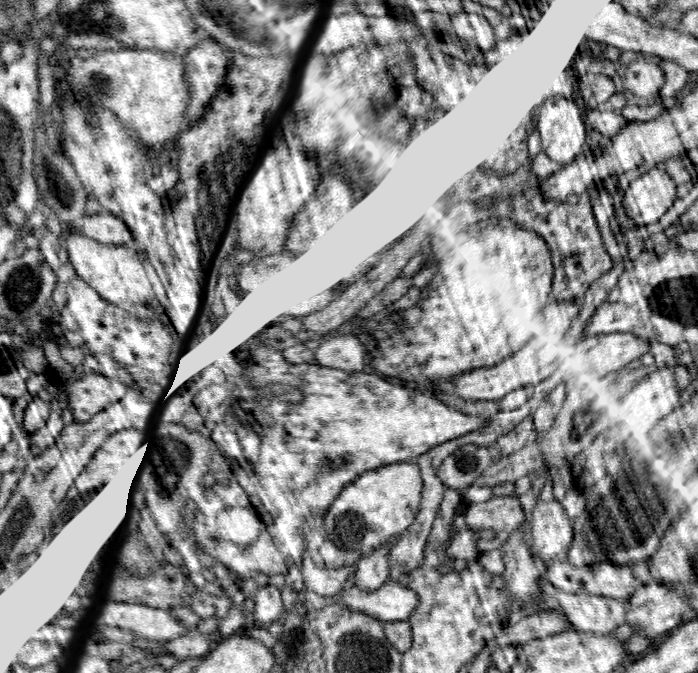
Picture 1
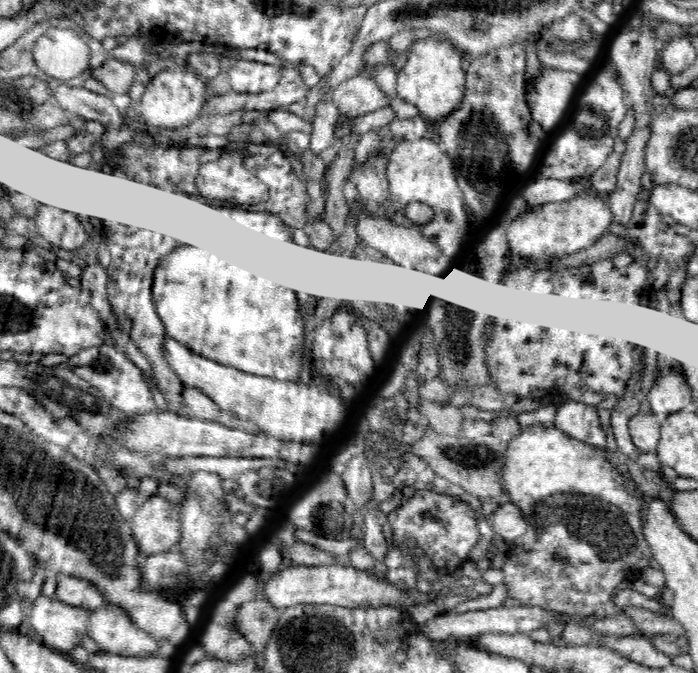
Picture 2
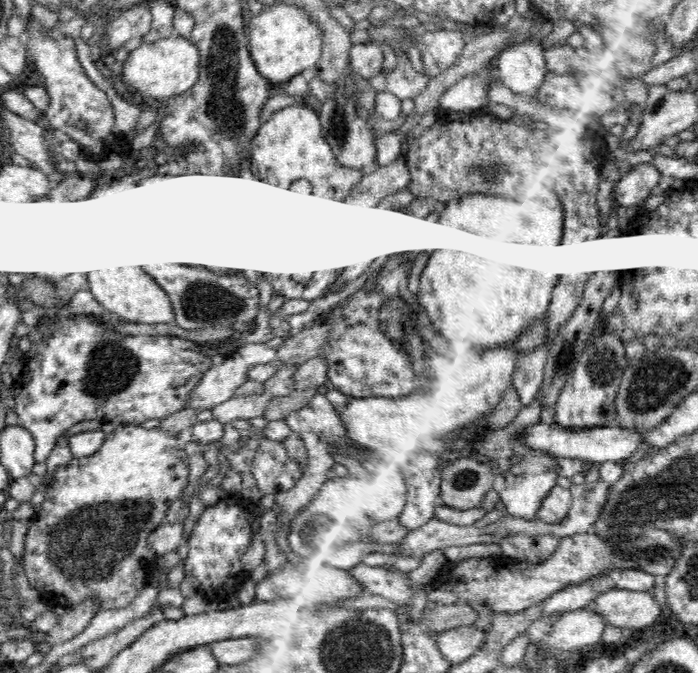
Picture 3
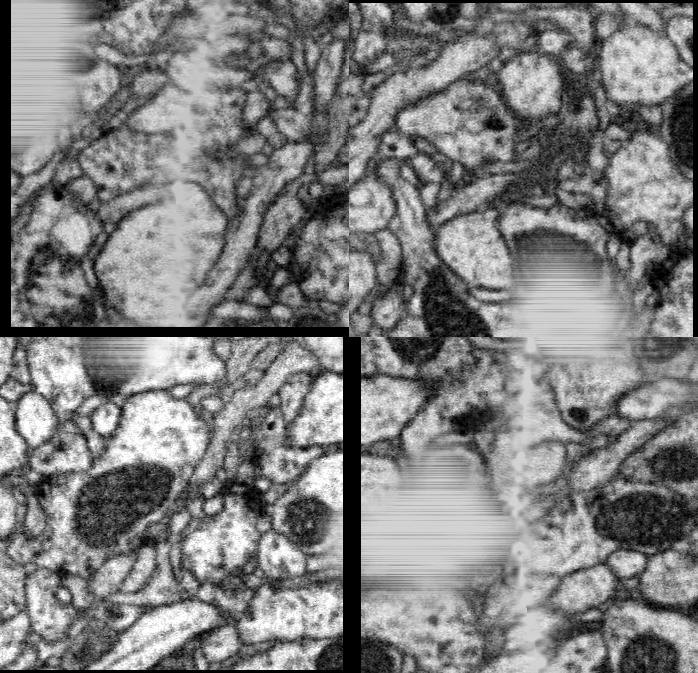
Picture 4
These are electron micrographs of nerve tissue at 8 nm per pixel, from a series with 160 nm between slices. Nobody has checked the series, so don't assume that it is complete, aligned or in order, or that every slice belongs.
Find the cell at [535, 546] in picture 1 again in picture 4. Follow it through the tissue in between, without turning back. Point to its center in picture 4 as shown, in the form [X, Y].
[546, 466]

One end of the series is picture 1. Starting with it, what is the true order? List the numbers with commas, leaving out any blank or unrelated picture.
1, 2, 3, 4

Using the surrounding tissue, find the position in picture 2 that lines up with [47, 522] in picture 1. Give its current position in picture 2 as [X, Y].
[646, 538]

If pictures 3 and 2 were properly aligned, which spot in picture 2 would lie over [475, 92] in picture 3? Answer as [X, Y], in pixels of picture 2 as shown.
[234, 114]

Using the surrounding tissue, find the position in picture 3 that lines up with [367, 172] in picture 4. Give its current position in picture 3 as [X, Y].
[19, 144]

